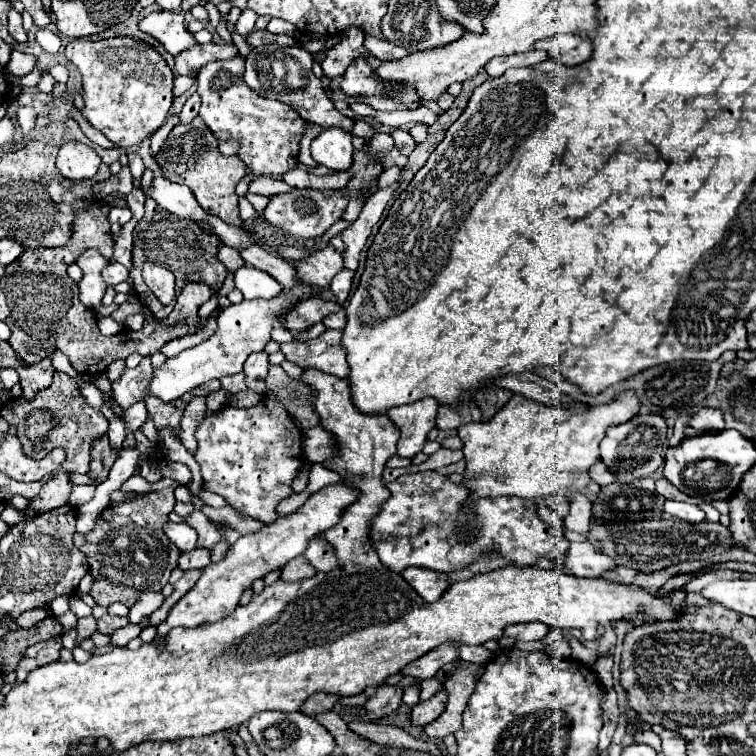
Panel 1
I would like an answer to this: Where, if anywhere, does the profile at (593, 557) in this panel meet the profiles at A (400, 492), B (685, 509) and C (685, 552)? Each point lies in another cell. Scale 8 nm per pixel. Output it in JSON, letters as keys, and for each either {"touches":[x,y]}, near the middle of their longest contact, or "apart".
{"A":{"touches":[565,557]},"B":"apart","C":{"touches":[602,551]}}

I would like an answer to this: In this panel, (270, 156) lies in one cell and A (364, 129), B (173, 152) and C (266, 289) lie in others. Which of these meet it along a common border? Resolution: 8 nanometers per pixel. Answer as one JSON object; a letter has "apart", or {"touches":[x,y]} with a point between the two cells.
{"A":"apart","B":{"touches":[208,128]},"C":"apart"}

